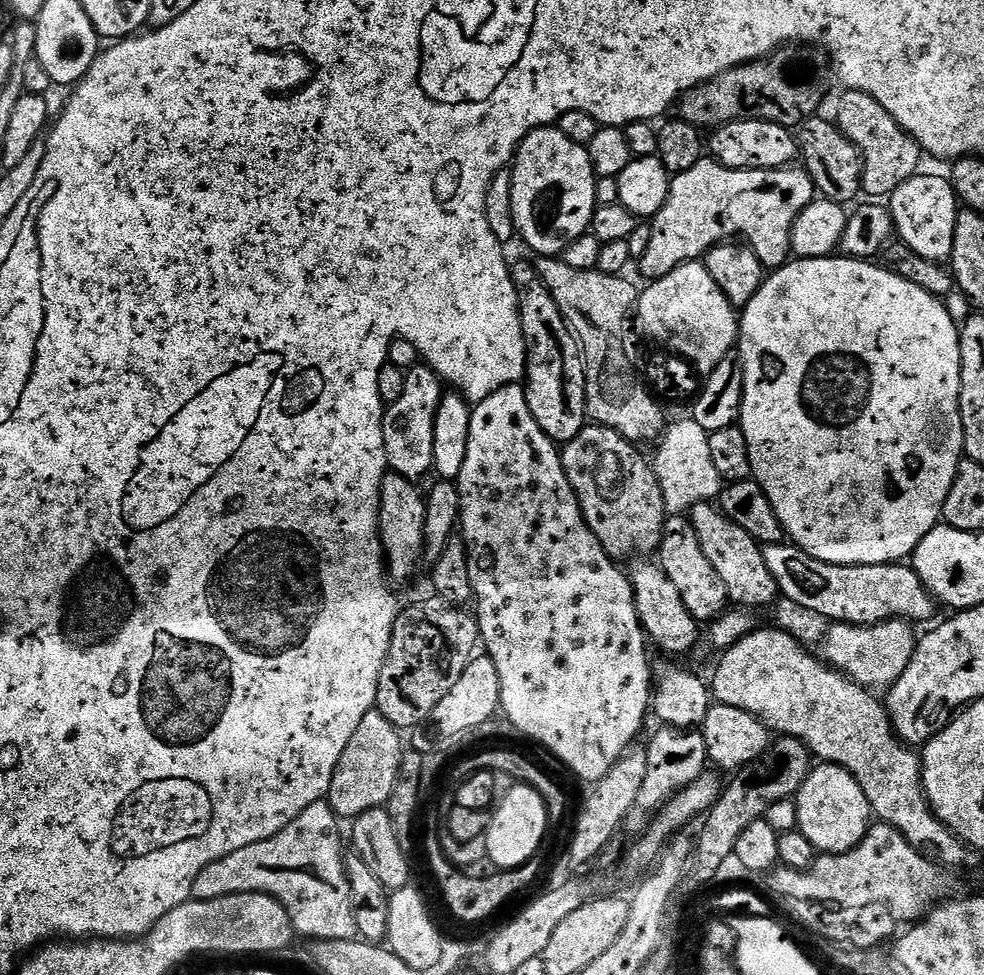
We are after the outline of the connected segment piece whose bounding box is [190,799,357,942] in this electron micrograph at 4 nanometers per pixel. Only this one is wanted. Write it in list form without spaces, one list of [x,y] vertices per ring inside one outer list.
[[[327,799],[314,802],[314,806],[306,806],[286,830],[274,834],[274,838],[254,842],[250,846],[242,846],[242,850],[234,850],[234,854],[226,854],[226,858],[218,858],[218,862],[210,862],[198,878],[194,878],[190,893],[193,900],[213,900],[230,894],[243,892],[261,892],[273,896],[290,914],[293,929],[304,936],[313,936],[313,941],[351,940],[357,935],[354,922],[354,910],[350,886],[348,885],[348,869],[346,867],[346,851],[344,840],[340,837],[341,817],[336,815]]]

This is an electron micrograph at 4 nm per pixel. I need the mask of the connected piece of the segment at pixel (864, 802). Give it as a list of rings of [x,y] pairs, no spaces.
[[[820,762],[809,772],[795,797],[798,830],[824,854],[839,854],[860,844],[874,820],[872,806],[862,786],[845,768]]]

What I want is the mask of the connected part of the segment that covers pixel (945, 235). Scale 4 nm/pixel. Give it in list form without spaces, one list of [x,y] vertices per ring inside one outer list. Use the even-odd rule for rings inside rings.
[[[911,176],[902,186],[892,191],[890,211],[894,232],[897,237],[904,239],[904,244],[916,256],[929,260],[932,264],[940,264],[952,260],[956,223],[962,211],[962,205],[956,199],[956,191],[951,179],[944,176]]]

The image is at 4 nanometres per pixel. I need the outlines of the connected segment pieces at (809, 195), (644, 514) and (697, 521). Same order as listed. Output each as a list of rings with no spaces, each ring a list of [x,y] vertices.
[[[705,156],[684,172],[677,173],[669,181],[668,196],[659,214],[653,217],[652,237],[644,248],[640,268],[648,278],[659,278],[672,272],[680,264],[687,264],[702,257],[711,248],[735,238],[744,238],[761,260],[765,269],[783,267],[792,254],[792,228],[801,211],[816,198],[816,181],[808,175],[807,169],[794,164],[786,168],[771,168],[764,171],[725,168],[720,161]]]
[[[592,422],[582,429],[578,438],[563,445],[560,454],[584,521],[617,562],[623,561],[623,556],[655,553],[664,537],[664,491],[649,457],[647,460],[636,448],[639,447],[620,432]]]
[[[704,501],[696,504],[690,513],[698,540],[726,585],[729,601],[739,607],[759,608],[772,603],[779,597],[779,588],[773,575],[766,568],[763,547],[759,541],[733,519],[726,515],[715,503]]]

